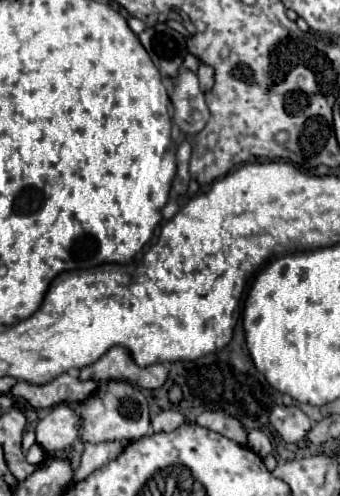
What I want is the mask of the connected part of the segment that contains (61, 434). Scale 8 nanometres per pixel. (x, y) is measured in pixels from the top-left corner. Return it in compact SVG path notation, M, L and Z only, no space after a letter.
M65 404L55 406L37 424L37 444L49 454L65 452L79 442L79 416Z

